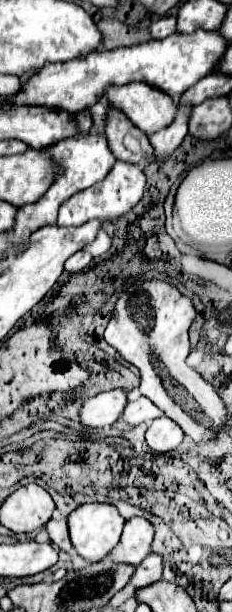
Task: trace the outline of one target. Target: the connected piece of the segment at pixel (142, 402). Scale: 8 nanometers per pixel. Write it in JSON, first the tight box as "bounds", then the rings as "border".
{"bounds":[124,396,162,426],"border":[[[140,396],[136,400],[130,400],[124,408],[124,422],[130,426],[138,426],[138,424],[150,424],[154,418],[162,416],[162,410],[158,406],[154,406],[148,398]]]}

